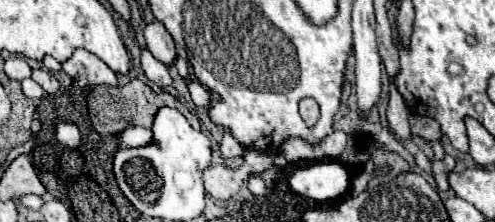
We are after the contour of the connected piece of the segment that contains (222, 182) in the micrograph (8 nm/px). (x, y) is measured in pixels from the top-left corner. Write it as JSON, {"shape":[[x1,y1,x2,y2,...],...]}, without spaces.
{"shape":[[210,165,204,171,204,187,206,191,218,199,218,201,228,201,234,197,244,183,244,175,240,169,230,169,226,165]]}

